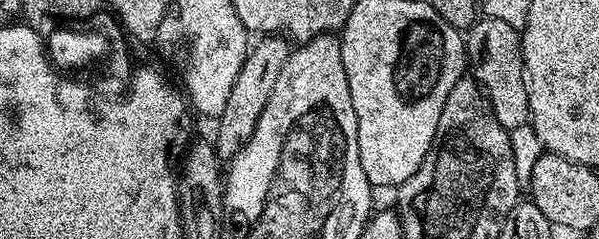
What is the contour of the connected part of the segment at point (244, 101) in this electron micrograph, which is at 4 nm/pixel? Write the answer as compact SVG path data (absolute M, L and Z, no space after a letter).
M263 34L256 40L259 41L250 45L241 74L237 74L237 82L233 82L233 90L229 90L229 98L225 98L225 110L221 110L217 117L219 129L213 143L223 162L230 162L243 149L245 142L249 142L253 130L257 130L257 118L261 118L261 110L265 110L269 94L273 94L273 85L281 75L281 66L285 66L293 51L292 45L279 34Z

